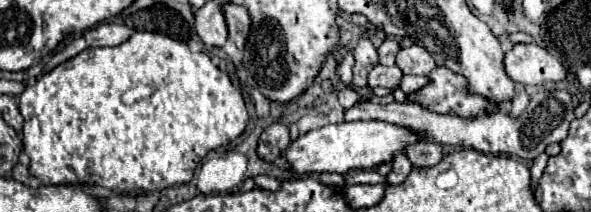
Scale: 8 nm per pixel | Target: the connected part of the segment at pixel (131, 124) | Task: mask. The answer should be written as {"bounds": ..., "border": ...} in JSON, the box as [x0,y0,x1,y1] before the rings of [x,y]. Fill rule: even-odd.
{"bounds":[20,31,248,191],"border":[[[136,31],[128,41],[116,45],[116,47],[90,47],[78,53],[76,57],[64,61],[50,73],[42,75],[34,85],[28,85],[26,91],[20,95],[20,113],[24,117],[24,131],[26,131],[26,145],[24,153],[30,157],[30,173],[36,175],[44,185],[100,185],[112,191],[162,191],[166,187],[172,187],[176,183],[188,183],[192,179],[192,173],[196,165],[206,157],[208,151],[228,145],[234,141],[248,123],[248,111],[244,105],[244,99],[238,89],[230,83],[228,75],[220,71],[206,53],[192,53],[184,43],[152,31]]]}

